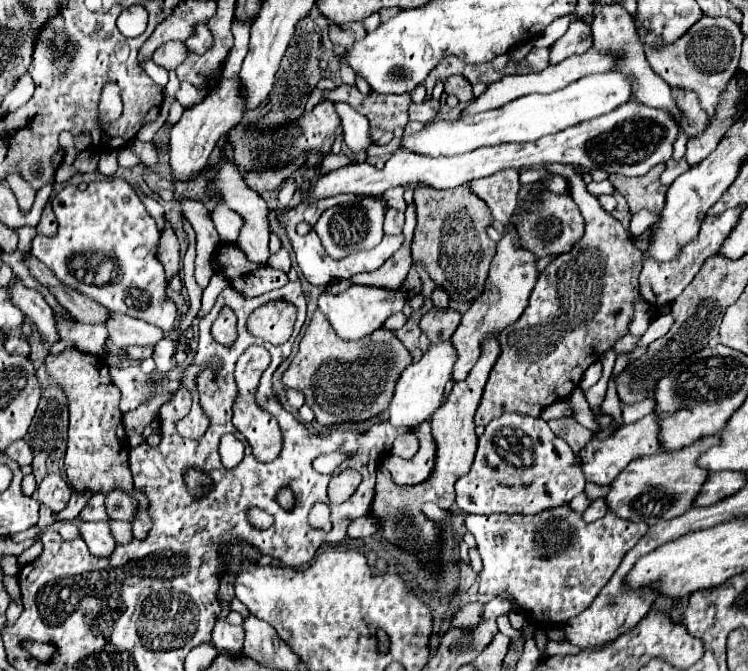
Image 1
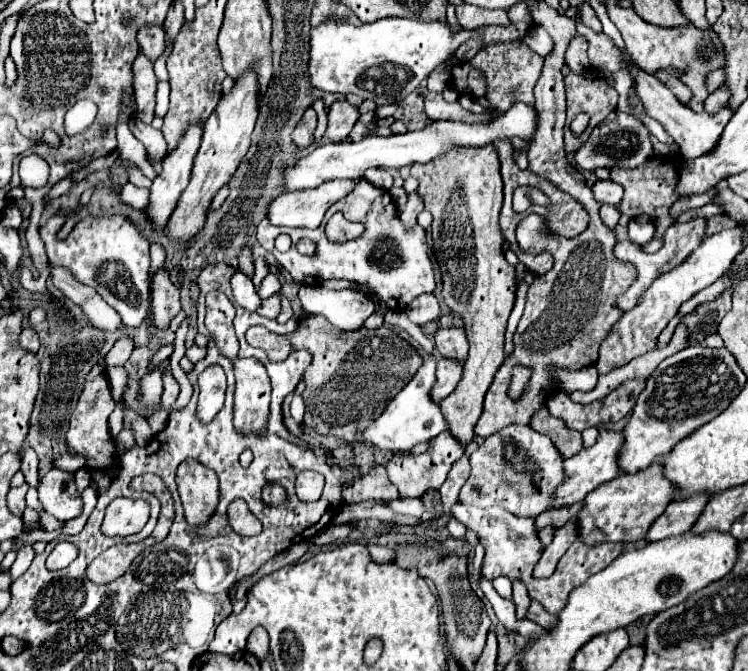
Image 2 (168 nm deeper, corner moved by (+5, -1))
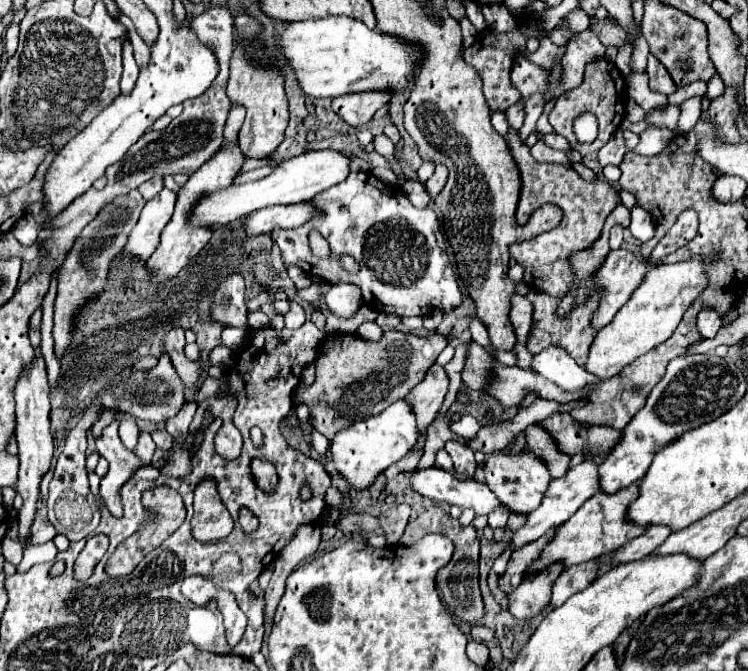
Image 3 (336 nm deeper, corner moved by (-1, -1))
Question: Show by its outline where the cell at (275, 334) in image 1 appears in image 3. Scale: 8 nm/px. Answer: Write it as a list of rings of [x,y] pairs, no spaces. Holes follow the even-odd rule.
[[[399,330],[385,332],[377,342],[369,342],[357,334],[327,336],[317,350],[315,384],[299,386],[295,398],[309,406],[313,428],[331,440],[339,430],[351,426],[351,422],[379,414],[391,402],[405,398],[425,378],[425,372],[445,346],[447,336],[433,334],[419,338]]]

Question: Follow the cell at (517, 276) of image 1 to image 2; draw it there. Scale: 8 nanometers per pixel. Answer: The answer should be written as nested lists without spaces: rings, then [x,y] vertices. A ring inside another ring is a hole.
[[[439,358],[437,362],[437,380],[433,384],[433,390],[431,390],[431,398],[433,402],[441,402],[443,398],[447,398],[451,394],[451,390],[459,384],[461,380],[461,372],[463,372],[463,366],[457,366],[455,360],[447,360],[447,358]]]

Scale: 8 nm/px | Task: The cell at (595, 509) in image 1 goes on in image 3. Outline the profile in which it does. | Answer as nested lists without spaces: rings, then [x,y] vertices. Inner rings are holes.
[[[553,562],[543,568],[537,576],[525,580],[519,588],[515,588],[509,594],[509,612],[521,620],[535,618],[549,604],[553,580],[561,574],[561,570],[563,562]]]

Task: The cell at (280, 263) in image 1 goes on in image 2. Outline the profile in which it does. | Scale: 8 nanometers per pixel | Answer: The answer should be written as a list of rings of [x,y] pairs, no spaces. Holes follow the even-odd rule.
[[[267,274],[267,276],[263,278],[263,282],[261,282],[259,296],[261,296],[261,298],[269,298],[269,296],[277,294],[279,290],[281,290],[281,284],[279,284],[277,276],[275,276],[275,274]]]

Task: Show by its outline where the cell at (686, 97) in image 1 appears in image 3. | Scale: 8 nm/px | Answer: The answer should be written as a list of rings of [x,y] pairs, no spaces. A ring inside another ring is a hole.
[[[649,54],[649,64],[647,64],[647,74],[649,74],[649,88],[653,92],[661,92],[665,96],[673,94],[677,90],[671,74],[667,72],[667,68],[653,56]]]

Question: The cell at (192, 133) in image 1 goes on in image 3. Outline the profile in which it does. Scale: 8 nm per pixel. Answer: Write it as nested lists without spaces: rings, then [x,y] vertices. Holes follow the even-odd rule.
[[[163,188],[155,198],[145,204],[139,222],[129,234],[125,254],[137,256],[139,260],[147,260],[155,252],[155,248],[159,246],[159,234],[173,216],[175,200],[177,194],[169,188]]]

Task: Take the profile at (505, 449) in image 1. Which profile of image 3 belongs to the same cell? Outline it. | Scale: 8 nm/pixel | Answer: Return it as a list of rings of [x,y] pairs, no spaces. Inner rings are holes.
[[[509,446],[507,452],[501,450],[501,452],[489,454],[483,462],[483,476],[485,476],[485,484],[499,498],[499,502],[503,502],[505,506],[509,506],[511,510],[515,510],[519,514],[529,514],[531,510],[539,508],[541,500],[545,496],[545,490],[547,490],[549,482],[553,480],[549,474],[549,468],[541,456],[537,456],[535,452],[525,450],[525,448],[515,450],[513,446]]]

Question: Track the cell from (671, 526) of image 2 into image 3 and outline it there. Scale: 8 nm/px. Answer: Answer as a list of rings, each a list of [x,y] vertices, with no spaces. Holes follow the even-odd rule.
[[[651,526],[643,536],[631,540],[627,546],[621,546],[617,552],[615,552],[615,558],[613,562],[615,564],[623,564],[623,562],[631,562],[631,560],[639,560],[651,552],[655,552],[665,540],[667,536],[671,534],[671,528],[669,526]]]

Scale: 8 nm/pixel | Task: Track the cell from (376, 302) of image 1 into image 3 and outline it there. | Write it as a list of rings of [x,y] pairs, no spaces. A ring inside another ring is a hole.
[[[333,284],[333,288],[326,294],[327,310],[337,318],[353,318],[359,308],[363,306],[363,296],[359,288],[353,284]]]

